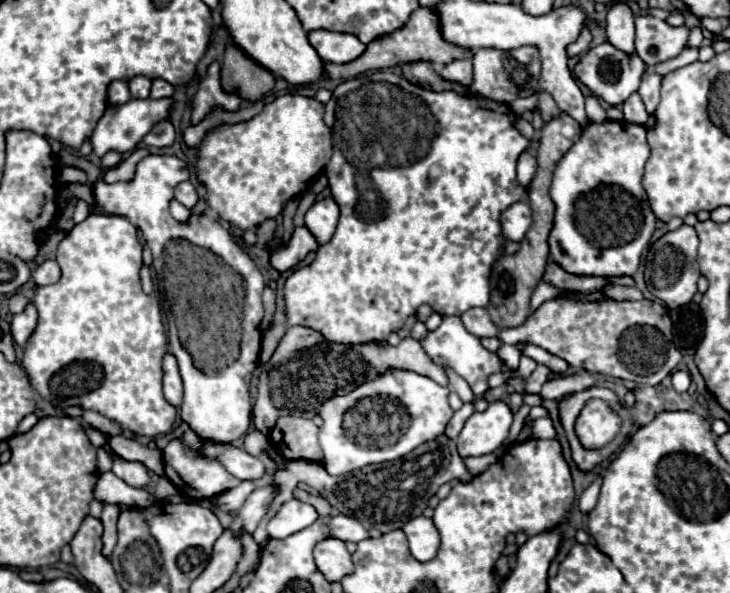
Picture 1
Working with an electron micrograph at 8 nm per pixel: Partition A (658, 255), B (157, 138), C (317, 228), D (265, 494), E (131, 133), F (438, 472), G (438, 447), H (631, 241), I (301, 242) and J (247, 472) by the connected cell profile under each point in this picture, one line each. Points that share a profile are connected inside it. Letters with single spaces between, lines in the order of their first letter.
A
B
C
D
E
F G
H
I
J

